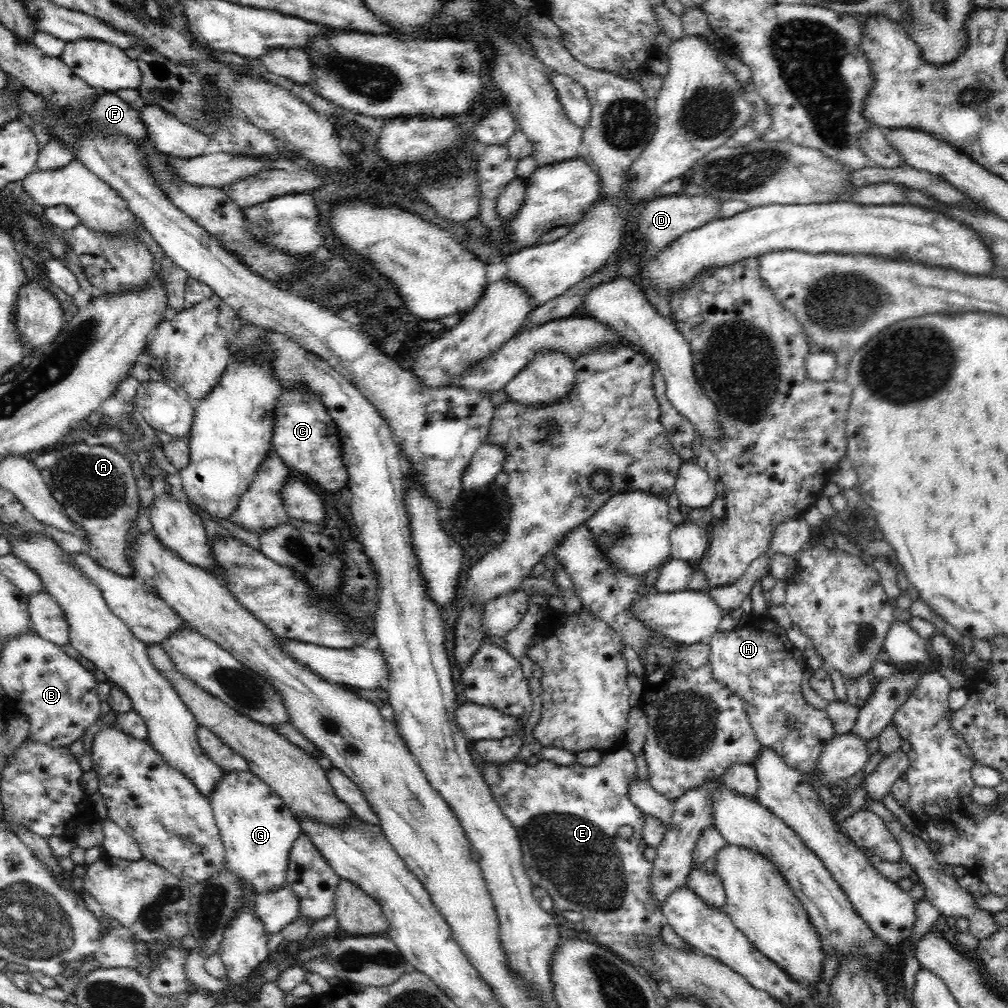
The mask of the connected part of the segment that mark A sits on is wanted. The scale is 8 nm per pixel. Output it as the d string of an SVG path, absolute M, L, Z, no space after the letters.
M70 444L70 446L62 446L62 448L51 448L50 452L42 452L42 454L35 460L34 465L36 469L40 471L42 478L45 480L45 483L48 485L52 496L56 499L58 504L61 504L66 511L70 520L74 520L75 524L81 526L87 534L87 540L85 552L90 555L90 558L93 558L98 565L112 570L115 574L118 574L122 577L131 577L133 576L132 568L130 564L126 561L126 551L124 550L127 546L127 539L129 538L130 529L135 525L136 520L138 520L138 511L140 510L140 499L138 496L138 487L136 487L136 481L134 481L134 476L132 475L132 469L130 466L130 461L128 461L125 456L125 452L118 447L111 447L108 445L86 445L82 444Z

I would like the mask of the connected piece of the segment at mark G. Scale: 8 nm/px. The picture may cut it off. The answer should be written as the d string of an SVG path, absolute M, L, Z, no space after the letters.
M222 770L208 800L226 849L228 868L256 894L285 884L290 846L301 830L289 806L261 778L238 770Z

